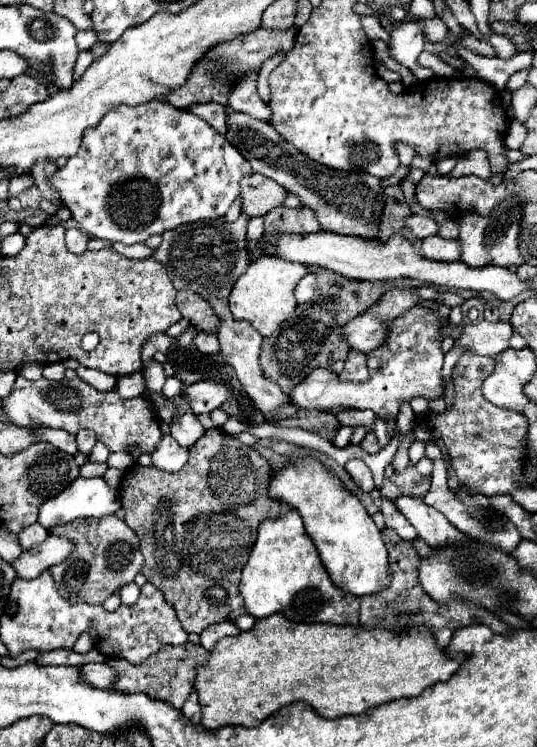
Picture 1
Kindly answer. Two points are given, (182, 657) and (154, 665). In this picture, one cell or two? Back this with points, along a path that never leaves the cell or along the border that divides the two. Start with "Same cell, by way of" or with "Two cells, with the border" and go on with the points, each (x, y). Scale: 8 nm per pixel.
Same cell, by way of (161, 659)

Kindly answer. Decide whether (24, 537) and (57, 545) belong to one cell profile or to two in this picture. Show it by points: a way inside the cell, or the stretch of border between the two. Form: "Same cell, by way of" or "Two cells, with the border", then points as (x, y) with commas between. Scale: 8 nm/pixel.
Two cells, with the border (24, 551), (30, 550), (31, 548), (36, 547), (37, 544), (41, 544), (41, 542), (44, 542), (46, 540), (46, 537), (51, 532)

